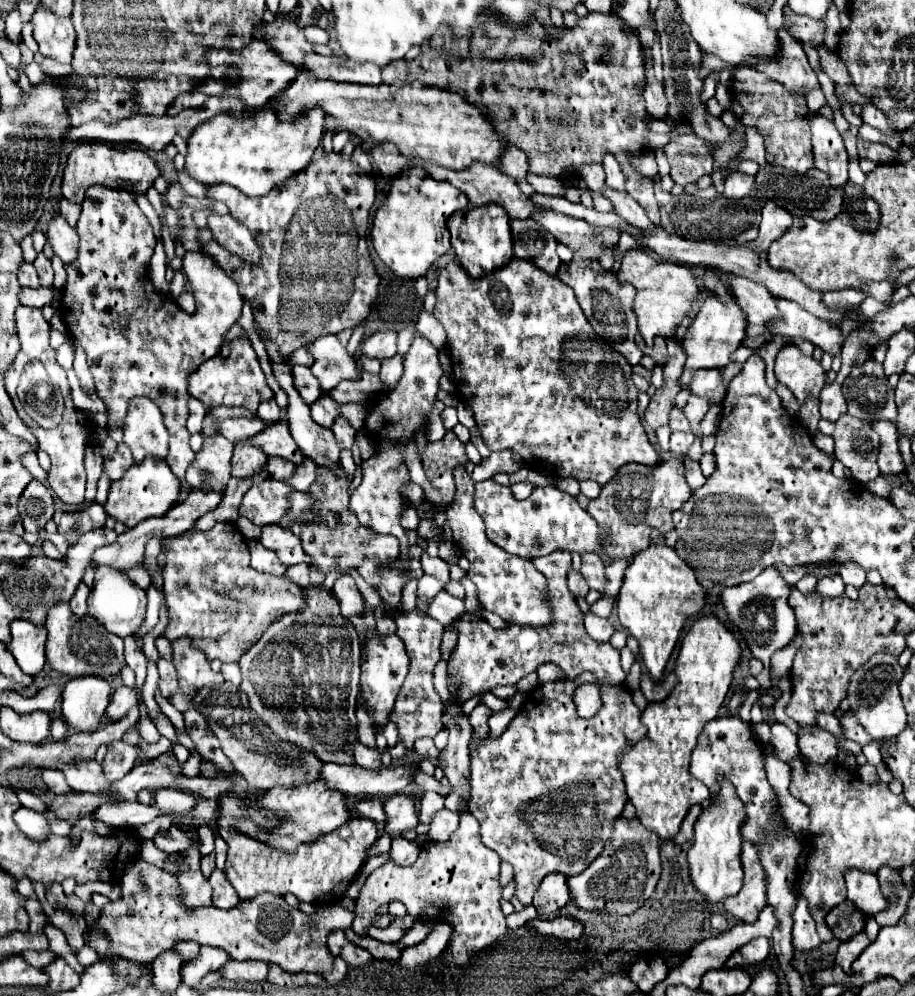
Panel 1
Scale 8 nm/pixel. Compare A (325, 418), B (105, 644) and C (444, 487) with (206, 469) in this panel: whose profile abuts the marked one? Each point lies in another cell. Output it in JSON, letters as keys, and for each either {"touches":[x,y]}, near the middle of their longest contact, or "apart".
{"A":"apart","B":"apart","C":"apart"}

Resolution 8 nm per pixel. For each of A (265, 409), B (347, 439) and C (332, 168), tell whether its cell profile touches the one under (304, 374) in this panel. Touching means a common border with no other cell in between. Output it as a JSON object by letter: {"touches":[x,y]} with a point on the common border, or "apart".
{"A":"apart","B":"apart","C":{"touches":[297,388]}}

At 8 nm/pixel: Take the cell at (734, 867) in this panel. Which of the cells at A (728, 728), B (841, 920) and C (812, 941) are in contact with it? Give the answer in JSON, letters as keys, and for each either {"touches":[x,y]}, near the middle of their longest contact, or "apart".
{"A":{"touches":[739,799]},"B":"apart","C":"apart"}

